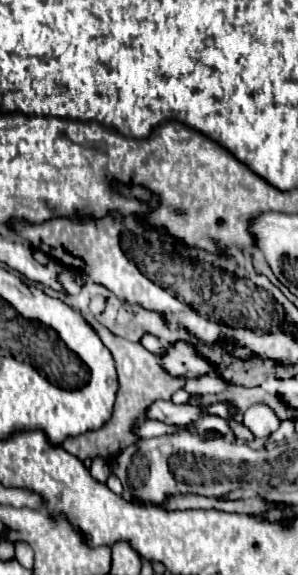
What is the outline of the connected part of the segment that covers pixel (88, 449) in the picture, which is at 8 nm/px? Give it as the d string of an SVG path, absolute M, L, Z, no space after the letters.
M88 319L88 325L98 333L98 337L102 339L102 343L108 347L108 351L112 353L114 365L116 365L116 373L118 373L118 395L114 399L114 415L110 415L110 423L106 423L106 427L100 427L98 431L86 431L82 435L76 437L66 437L62 447L66 451L70 451L72 455L80 457L82 461L88 457L102 457L106 461L112 461L126 445L134 443L136 437L130 433L130 427L134 423L142 423L144 421L144 411L146 407L156 401L156 399L164 399L168 401L170 395L174 391L178 391L184 385L184 379L172 379L168 377L160 365L158 365L158 357L152 355L148 349L144 349L140 343L132 343L126 341L118 335L114 335L112 331L106 331L106 327L102 327L98 321Z

